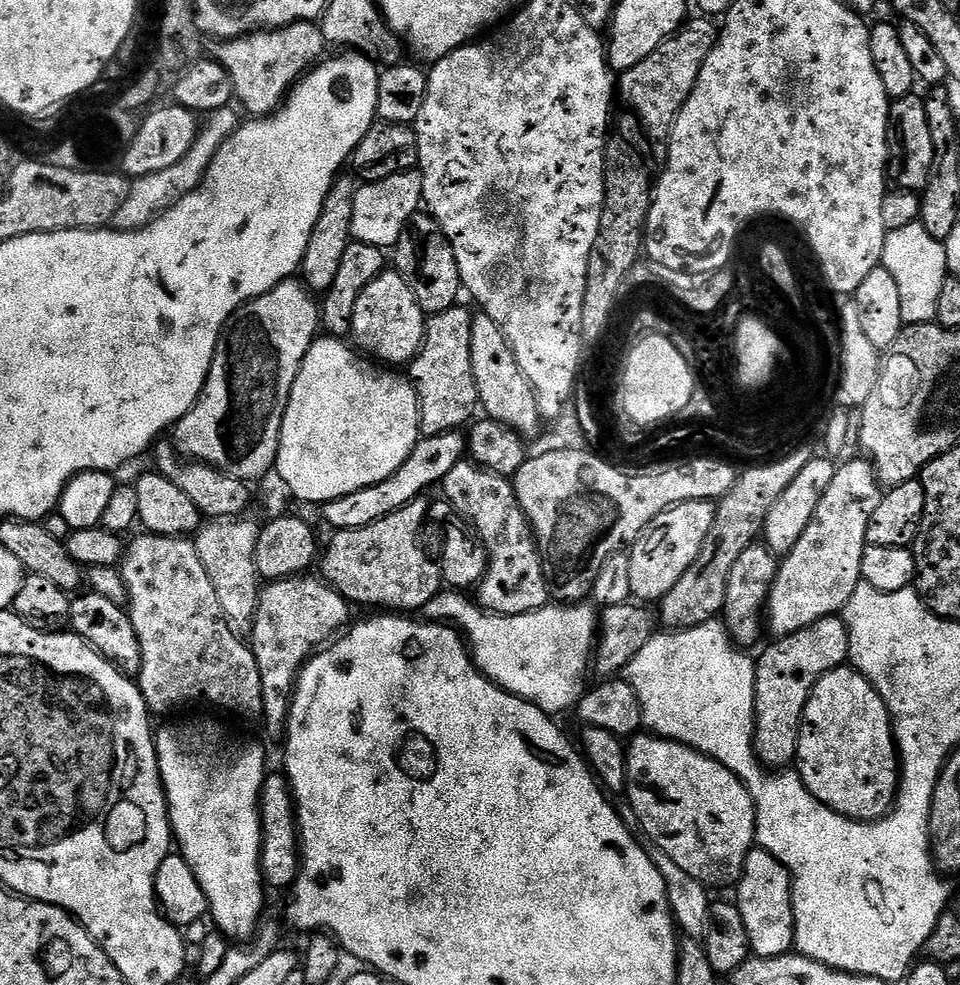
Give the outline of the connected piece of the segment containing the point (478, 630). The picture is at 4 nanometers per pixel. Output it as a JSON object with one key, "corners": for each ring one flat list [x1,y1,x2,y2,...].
{"corners":[[441,590,426,602,423,619,455,625,466,637,476,667,499,688,529,700,553,718,567,708,575,709,586,691,584,675,594,660,597,609,588,602,556,602,526,614,493,616,464,596,460,590]]}

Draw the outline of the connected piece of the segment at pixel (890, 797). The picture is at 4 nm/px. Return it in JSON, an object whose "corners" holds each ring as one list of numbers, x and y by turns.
{"corners":[[855,668,830,670,814,686,800,723,795,763,806,790,839,816,881,820,892,811,900,786,892,717,874,685]]}

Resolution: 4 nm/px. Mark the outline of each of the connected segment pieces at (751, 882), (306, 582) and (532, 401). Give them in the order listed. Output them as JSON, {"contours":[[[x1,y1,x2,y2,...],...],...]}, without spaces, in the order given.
{"contours":[[[753,847,744,863,743,874,736,885,736,891,738,894,734,898,746,925,746,932,750,937,753,955,760,957,787,955,795,945,795,924,792,910,792,876,786,870,786,866,782,866,782,862,778,862,778,858,774,858,774,854,770,854,765,848]],[[301,574,265,583,252,623,250,647,256,655,258,670,262,674,262,723,268,727,269,734,277,738,285,735,288,705,301,668,317,646,327,645,350,624,347,598,341,592,334,591,331,584,319,575,312,575]],[[476,314,470,330,470,356,474,362,474,378,480,395,479,407,489,417,514,429,518,435,531,438,540,432,542,417,538,410,536,392,518,366,514,350,508,344,504,332,489,316]]]}

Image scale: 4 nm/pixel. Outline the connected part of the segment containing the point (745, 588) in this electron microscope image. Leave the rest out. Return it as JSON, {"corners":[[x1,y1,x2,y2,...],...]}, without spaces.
{"corners":[[763,542,750,545,742,553,742,558,738,558,738,562,734,562,734,570,730,570,730,582,726,582,726,602,724,603,722,619,724,621,724,627,728,629,728,633,731,634,732,640,736,643,737,648,752,650,752,647,763,638,764,632,766,636,768,599,772,594,772,584,776,581,777,571,778,557]]}

